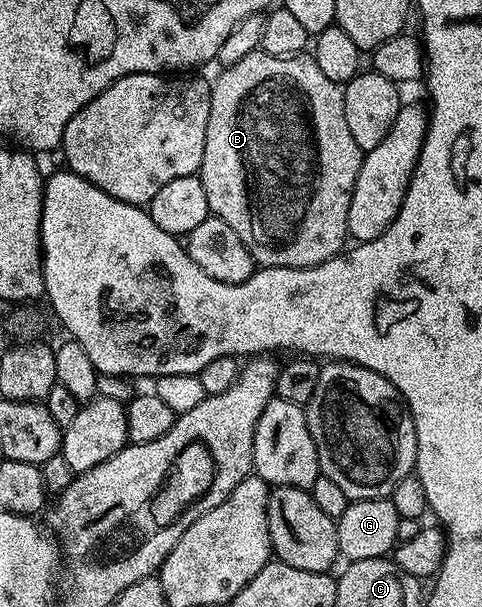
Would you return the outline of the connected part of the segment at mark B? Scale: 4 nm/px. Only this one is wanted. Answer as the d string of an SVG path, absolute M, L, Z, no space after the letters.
M257 50L246 54L242 62L234 62L223 69L217 80L211 81L210 122L206 122L206 146L202 150L202 162L198 173L202 182L202 190L206 190L208 211L216 216L250 250L253 261L261 268L313 268L345 251L348 235L348 219L350 218L350 198L354 194L354 182L358 182L358 170L364 161L358 142L350 135L350 126L346 126L346 106L344 105L344 89L339 84L330 82L322 70L318 70L318 62L311 55L275 56Z

